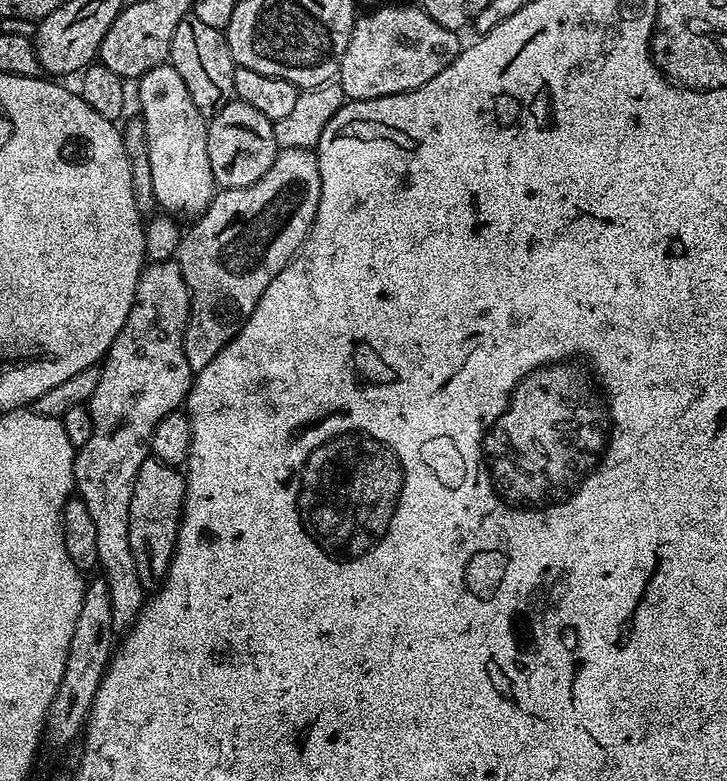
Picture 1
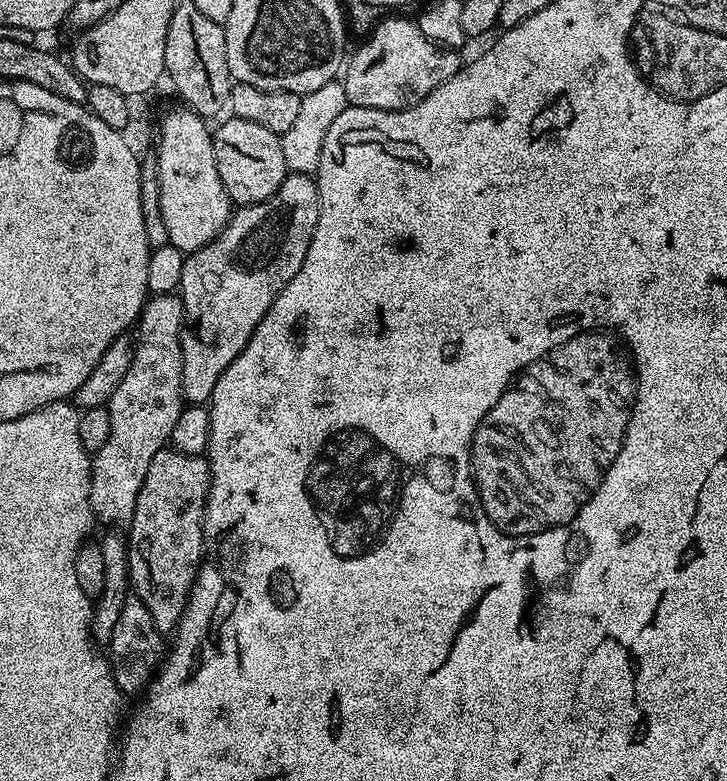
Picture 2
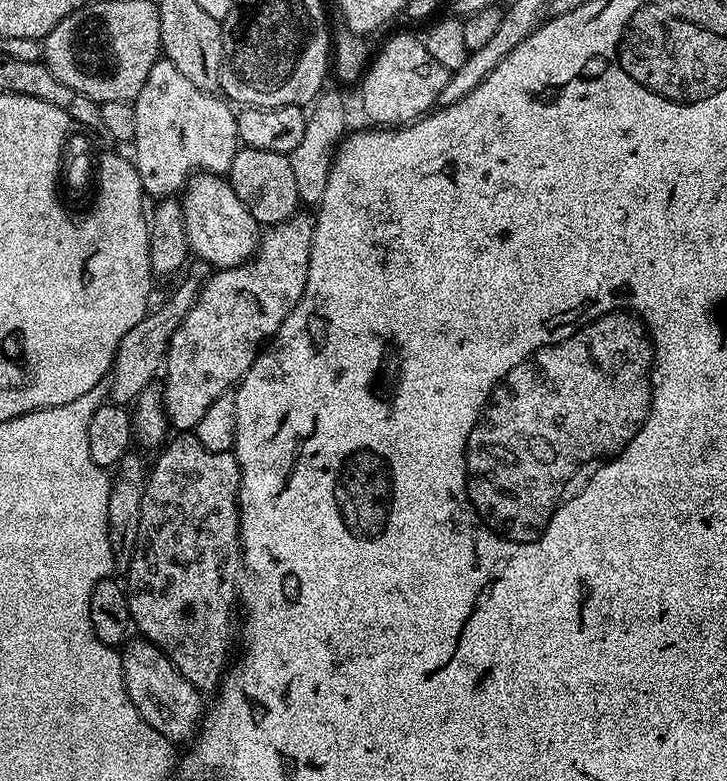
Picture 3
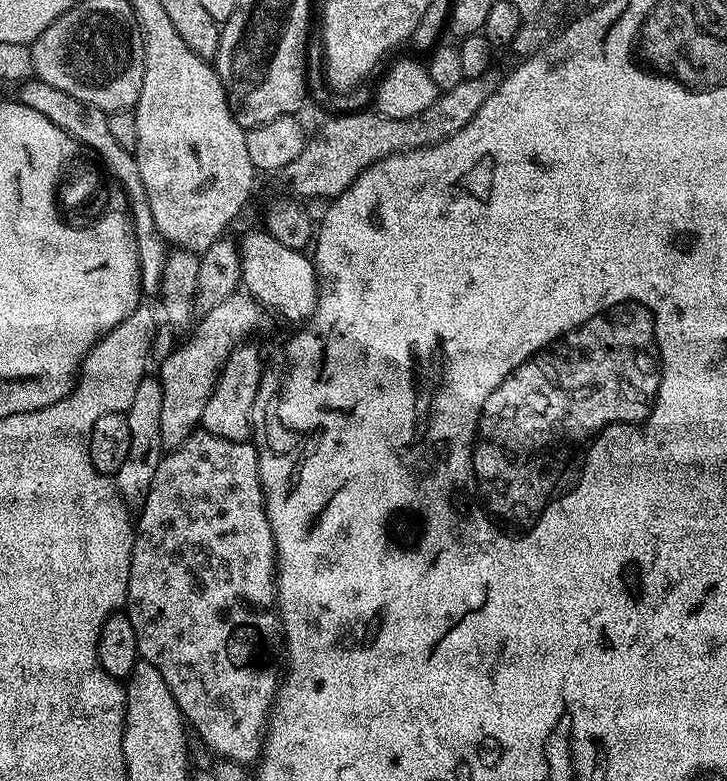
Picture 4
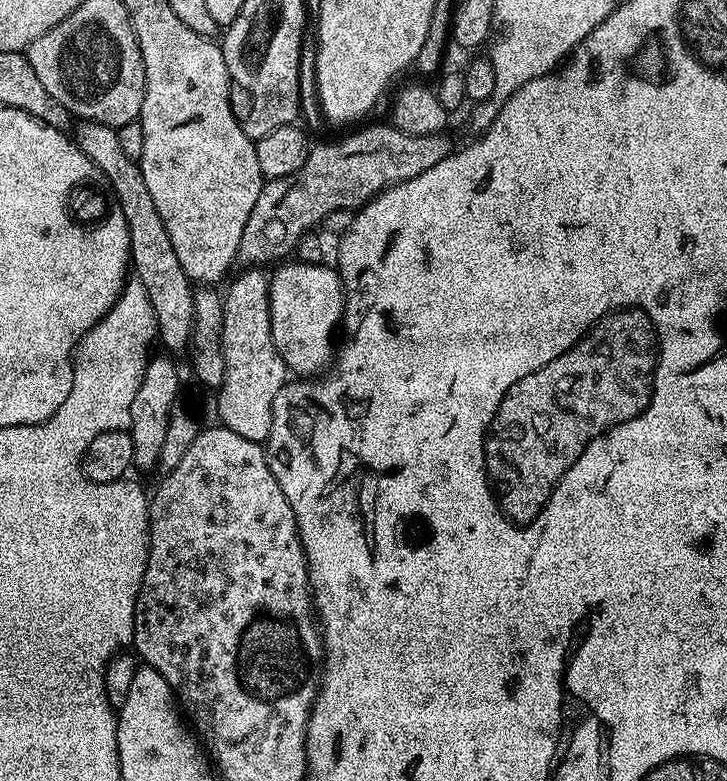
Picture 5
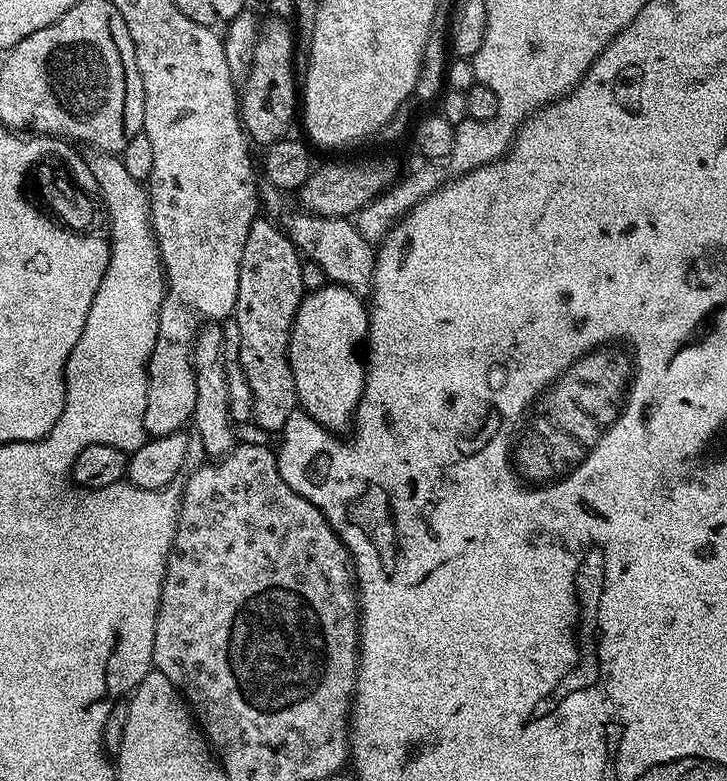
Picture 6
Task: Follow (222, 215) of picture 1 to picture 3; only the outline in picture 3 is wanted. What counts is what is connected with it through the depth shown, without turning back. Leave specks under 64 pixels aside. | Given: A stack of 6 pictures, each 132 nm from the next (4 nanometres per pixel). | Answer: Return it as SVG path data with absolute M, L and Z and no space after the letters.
M292 215L288 220L271 225L261 235L260 245L251 260L239 264L237 268L221 268L209 275L200 290L199 298L196 299L196 305L188 311L178 330L174 330L162 369L164 412L168 416L169 425L177 433L188 434L196 429L210 402L225 395L248 373L250 366L260 355L262 345L276 335L276 331L290 314L290 310L298 306L306 290L313 227L314 220L311 215Z

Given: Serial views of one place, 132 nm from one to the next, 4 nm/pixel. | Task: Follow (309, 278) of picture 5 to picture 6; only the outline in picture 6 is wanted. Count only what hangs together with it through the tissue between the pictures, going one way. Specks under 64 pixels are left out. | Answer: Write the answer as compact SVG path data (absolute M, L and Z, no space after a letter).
M331 282L320 289L309 291L301 300L292 323L292 335L288 337L288 361L294 374L296 399L299 407L312 420L329 430L340 430L353 419L360 396L364 393L366 364L356 351L361 351L368 334L368 308L359 300L357 293L341 284Z

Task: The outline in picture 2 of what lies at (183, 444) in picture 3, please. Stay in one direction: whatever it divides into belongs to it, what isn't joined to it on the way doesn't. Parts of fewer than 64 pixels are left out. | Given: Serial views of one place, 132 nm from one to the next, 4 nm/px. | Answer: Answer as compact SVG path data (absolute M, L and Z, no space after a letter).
M165 446L150 458L150 470L142 482L132 522L126 532L128 546L128 579L131 591L150 610L154 626L162 634L172 634L182 618L196 580L196 569L204 554L204 505L208 502L208 462L204 456L182 454Z

